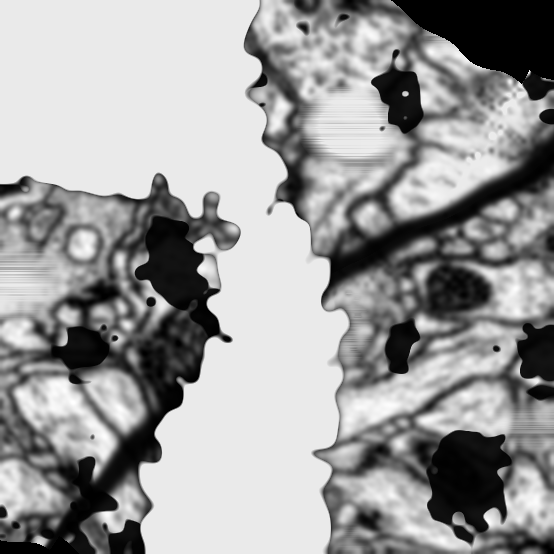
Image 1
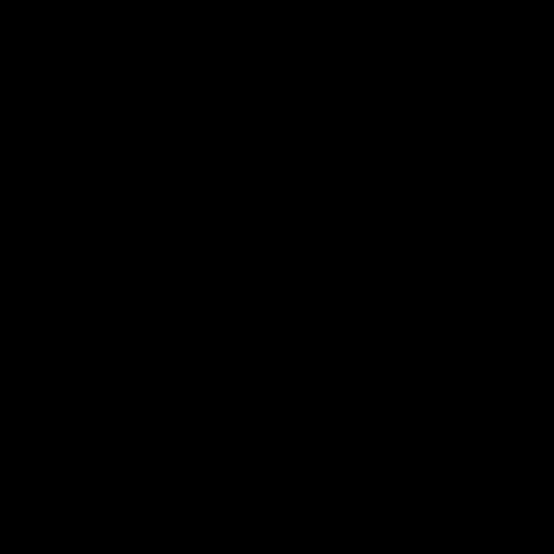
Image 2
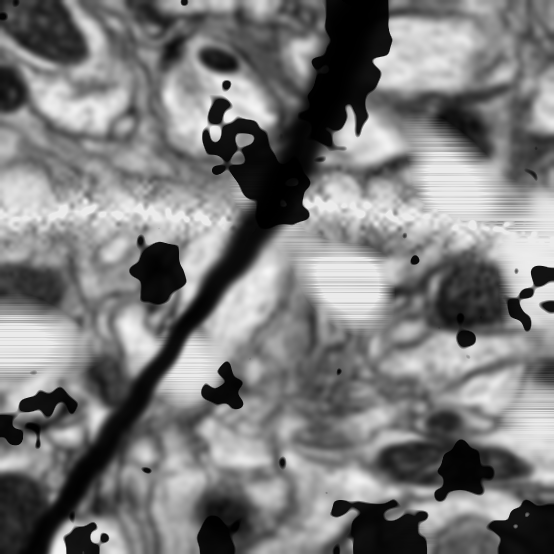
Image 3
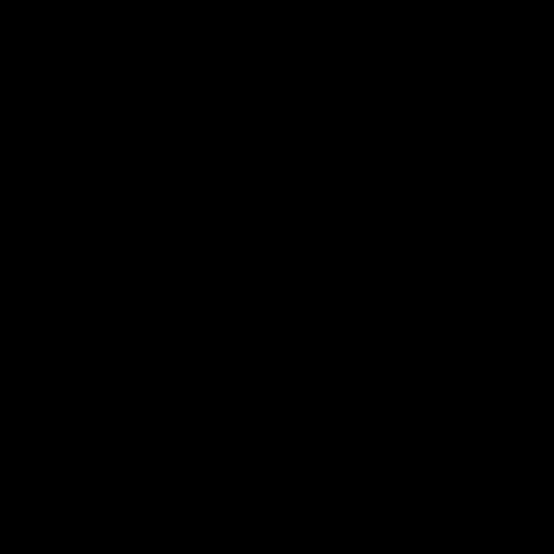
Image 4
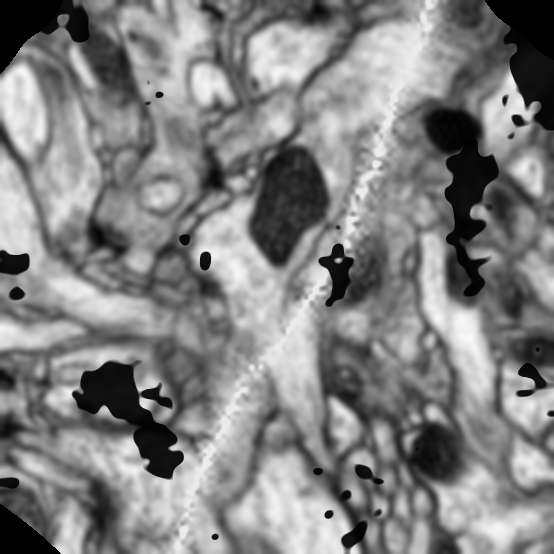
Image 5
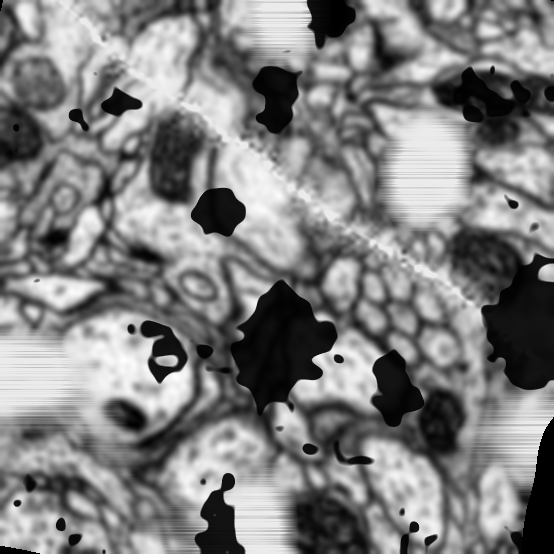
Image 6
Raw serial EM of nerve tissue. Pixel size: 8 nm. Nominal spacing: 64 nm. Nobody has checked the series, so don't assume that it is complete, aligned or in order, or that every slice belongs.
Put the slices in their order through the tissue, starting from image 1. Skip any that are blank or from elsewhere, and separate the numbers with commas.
1, 5, 6, 3

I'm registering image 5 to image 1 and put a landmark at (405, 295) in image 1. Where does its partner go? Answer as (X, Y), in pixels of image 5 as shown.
(409, 419)

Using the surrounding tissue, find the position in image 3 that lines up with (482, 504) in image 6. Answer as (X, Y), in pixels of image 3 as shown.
(543, 88)

